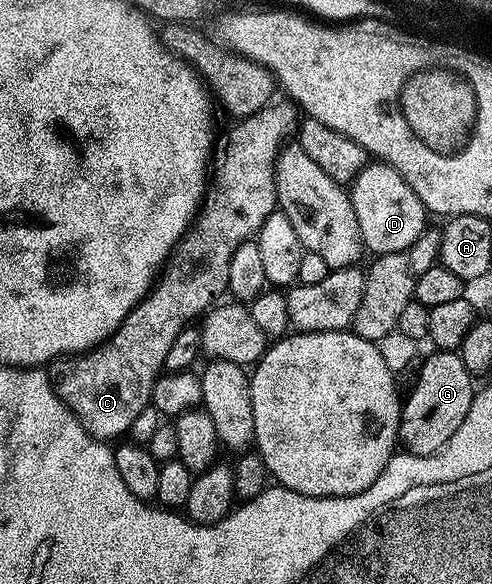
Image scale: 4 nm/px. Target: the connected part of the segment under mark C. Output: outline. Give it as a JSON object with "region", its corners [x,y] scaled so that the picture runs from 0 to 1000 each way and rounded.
{"region":[[[579,168],[567,171],[541,178],[518,195],[488,200],[476,211],[482,214],[451,240],[447,235],[445,252],[437,260],[437,286],[429,295],[429,313],[423,317],[400,375],[352,426],[350,438],[343,440],[303,502],[270,526],[266,538],[258,538],[258,545],[232,565],[230,574],[179,603],[128,610],[98,625],[96,635],[118,682],[144,700],[161,724],[195,753],[230,757],[252,748],[262,738],[266,723],[283,716],[293,699],[305,697],[311,663],[321,644],[335,637],[339,606],[348,601],[356,579],[459,505],[465,490],[461,462],[470,455],[478,428],[508,416],[535,387],[539,375],[565,361],[563,267],[608,217],[608,187],[602,176]]]}

